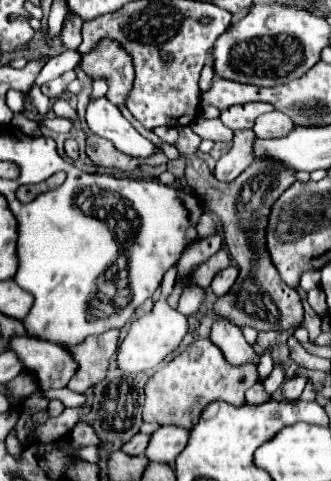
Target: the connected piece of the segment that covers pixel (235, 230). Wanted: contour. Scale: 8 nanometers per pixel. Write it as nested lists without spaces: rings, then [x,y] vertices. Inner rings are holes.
[[[179,128],[179,138],[175,148],[181,156],[187,158],[185,178],[189,184],[207,196],[207,206],[221,218],[225,244],[229,248],[231,258],[239,266],[239,278],[235,286],[215,302],[215,312],[235,326],[251,326],[255,330],[291,330],[299,328],[303,322],[303,306],[299,294],[283,284],[277,270],[273,268],[273,260],[267,250],[265,230],[273,204],[277,198],[295,182],[295,172],[287,172],[281,164],[271,164],[269,160],[255,160],[243,174],[239,174],[233,182],[219,182],[213,178],[209,166],[197,156],[201,138],[189,128]]]

